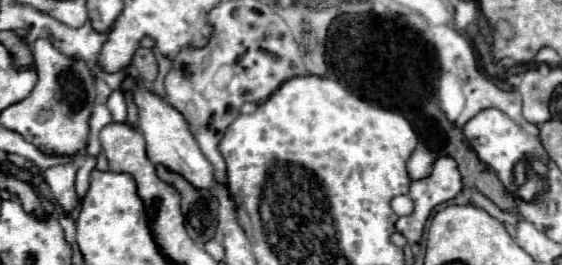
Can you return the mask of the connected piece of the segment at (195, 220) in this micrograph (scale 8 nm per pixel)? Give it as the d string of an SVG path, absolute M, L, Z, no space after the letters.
M156 165L158 177L178 189L182 195L182 213L186 221L188 235L198 243L204 245L216 235L218 227L218 199L210 189L196 189L192 187L182 175L168 171L164 165Z

